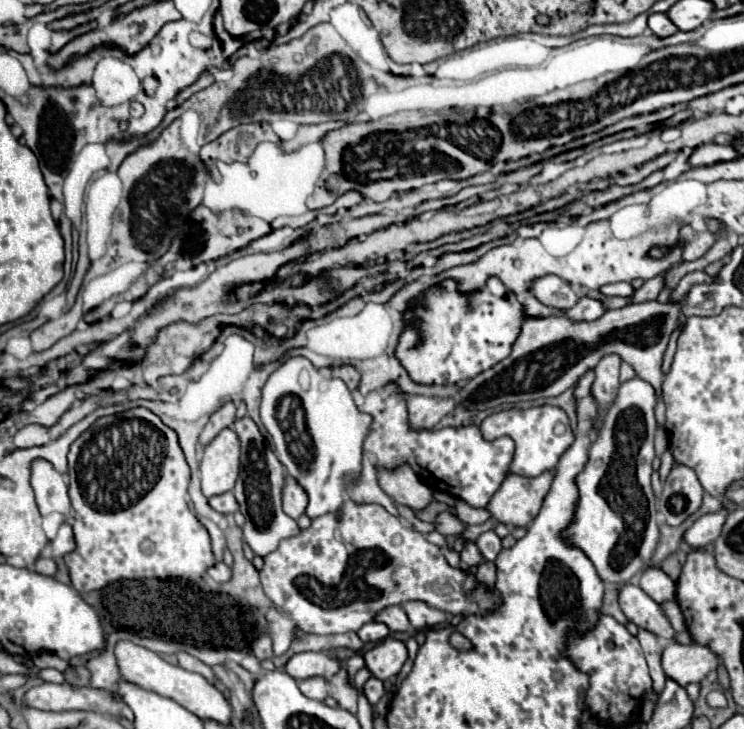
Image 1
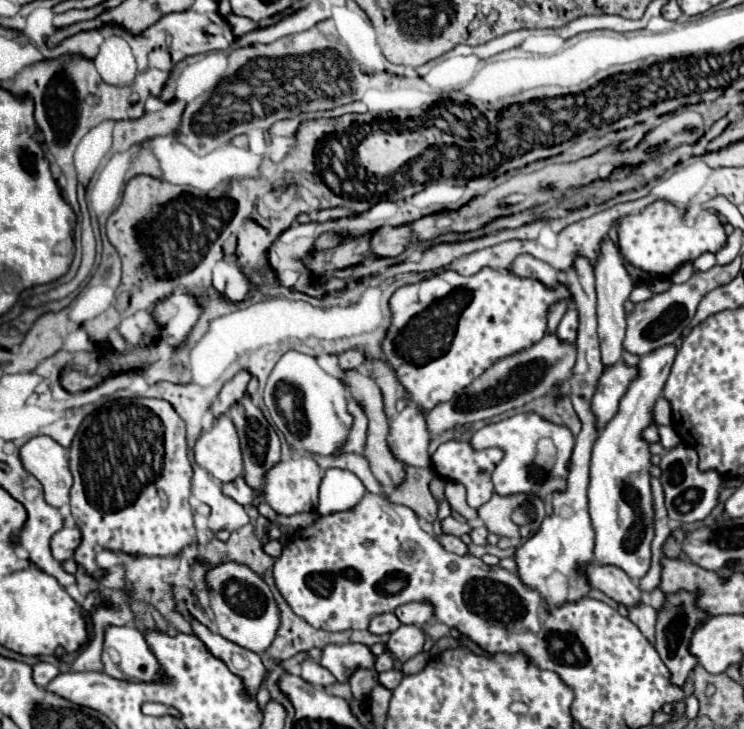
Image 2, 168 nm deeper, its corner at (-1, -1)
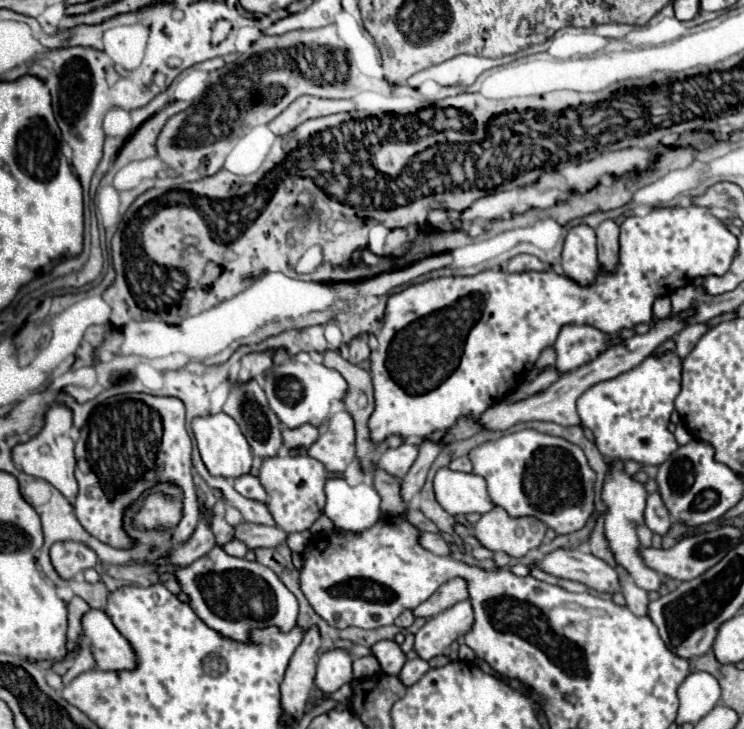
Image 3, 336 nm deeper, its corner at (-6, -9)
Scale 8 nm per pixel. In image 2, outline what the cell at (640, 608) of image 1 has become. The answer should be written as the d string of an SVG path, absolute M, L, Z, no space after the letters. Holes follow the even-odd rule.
M589 564L585 568L585 574L593 588L605 592L617 604L633 608L635 604L643 602L643 592L639 590L639 586L633 584L633 580L617 566Z

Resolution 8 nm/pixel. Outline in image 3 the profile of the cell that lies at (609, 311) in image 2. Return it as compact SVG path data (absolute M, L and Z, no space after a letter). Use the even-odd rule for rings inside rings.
M604 220L596 228L598 238L598 260L602 264L602 270L612 272L618 264L618 226L614 220Z

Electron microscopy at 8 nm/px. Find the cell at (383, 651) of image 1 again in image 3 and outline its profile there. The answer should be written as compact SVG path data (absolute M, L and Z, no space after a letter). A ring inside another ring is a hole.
M462 600L452 608L440 612L438 616L430 618L418 632L414 648L420 658L430 660L438 654L444 654L454 640L464 636L468 628L472 628L472 604Z

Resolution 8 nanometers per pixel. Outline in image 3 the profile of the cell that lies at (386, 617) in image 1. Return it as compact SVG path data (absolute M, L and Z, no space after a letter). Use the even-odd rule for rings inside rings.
M460 576L456 580L448 580L444 582L426 602L422 602L414 614L416 618L424 616L424 618L432 618L438 612L454 606L456 602L462 602L464 598L468 598L468 584L464 584L464 580L460 580Z

